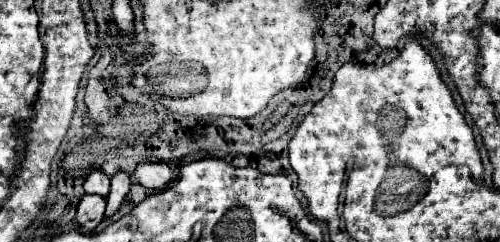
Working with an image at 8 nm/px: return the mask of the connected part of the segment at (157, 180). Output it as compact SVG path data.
M140 162L136 172L134 172L134 180L146 188L166 188L174 178L174 172L168 164L164 162Z

